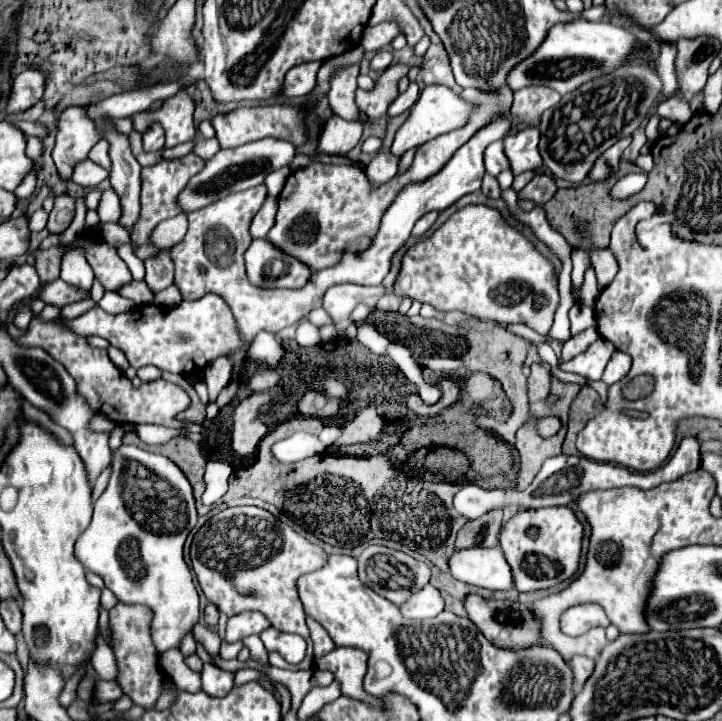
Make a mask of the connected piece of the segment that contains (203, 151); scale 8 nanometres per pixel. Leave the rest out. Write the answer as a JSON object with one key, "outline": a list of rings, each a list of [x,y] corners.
{"outline":[[[199,139],[197,145],[195,145],[195,149],[193,149],[193,153],[197,153],[197,155],[203,157],[203,159],[209,159],[209,157],[213,157],[219,149],[221,149],[221,147],[219,147],[219,141],[217,141],[217,139]]]}

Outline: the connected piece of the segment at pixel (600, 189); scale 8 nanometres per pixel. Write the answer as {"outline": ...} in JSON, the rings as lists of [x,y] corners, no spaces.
{"outline":[[[597,181],[589,185],[581,185],[575,189],[559,189],[547,205],[543,205],[547,221],[553,225],[555,231],[559,231],[567,243],[573,245],[573,221],[579,219],[587,229],[583,229],[583,237],[593,245],[593,247],[607,247],[609,245],[609,233],[613,223],[623,215],[623,201],[613,201],[609,197],[609,181]]]}

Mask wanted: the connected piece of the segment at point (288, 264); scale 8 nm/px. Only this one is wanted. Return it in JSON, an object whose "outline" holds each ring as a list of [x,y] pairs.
{"outline":[[[255,239],[245,253],[245,265],[249,281],[257,287],[285,287],[299,289],[303,287],[313,271],[309,265],[303,265],[297,257],[281,253],[267,239]]]}

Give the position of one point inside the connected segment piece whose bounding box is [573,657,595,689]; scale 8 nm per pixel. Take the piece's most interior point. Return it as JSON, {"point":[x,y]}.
{"point":[582,673]}

